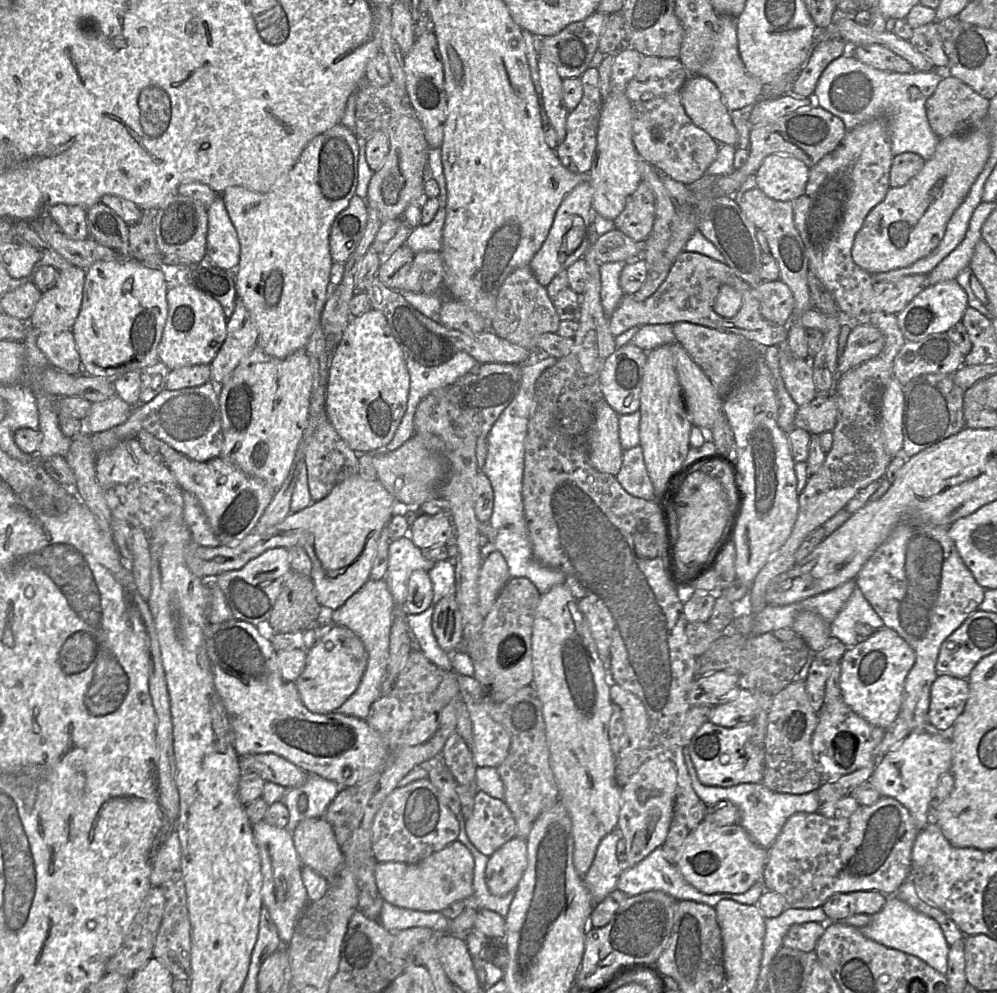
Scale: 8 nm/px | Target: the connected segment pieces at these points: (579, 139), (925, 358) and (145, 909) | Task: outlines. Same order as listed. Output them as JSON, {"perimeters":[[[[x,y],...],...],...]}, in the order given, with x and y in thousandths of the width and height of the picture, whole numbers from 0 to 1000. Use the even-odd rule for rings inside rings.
{"perimeters":[[[[591,67],[582,78],[585,96],[579,108],[571,112],[568,121],[568,139],[557,150],[565,167],[576,174],[590,174],[594,168],[599,148],[599,134],[605,100],[601,91],[601,72]]],[[[949,334],[925,342],[908,343],[896,364],[896,379],[908,388],[926,377],[956,378],[966,368],[967,358]]],[[[151,892],[144,908],[135,921],[120,957],[106,971],[106,980],[116,979],[124,984],[130,984],[143,975],[153,964],[153,955],[162,927],[165,904],[159,893]]]]}

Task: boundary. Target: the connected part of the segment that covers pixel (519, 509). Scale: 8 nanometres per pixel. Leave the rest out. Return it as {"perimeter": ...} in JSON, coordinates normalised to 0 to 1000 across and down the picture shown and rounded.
{"perimeter":[[[551,359],[536,367],[523,367],[523,386],[521,394],[512,407],[505,413],[494,427],[488,441],[488,459],[482,474],[490,482],[494,497],[495,509],[490,527],[498,535],[494,546],[481,552],[484,562],[494,555],[501,555],[507,562],[512,581],[528,581],[547,598],[554,591],[566,588],[568,579],[559,573],[552,572],[538,564],[534,557],[534,548],[527,523],[524,483],[526,476],[526,444],[529,438],[530,422],[535,408],[537,386],[543,376],[555,369],[559,362]]]}

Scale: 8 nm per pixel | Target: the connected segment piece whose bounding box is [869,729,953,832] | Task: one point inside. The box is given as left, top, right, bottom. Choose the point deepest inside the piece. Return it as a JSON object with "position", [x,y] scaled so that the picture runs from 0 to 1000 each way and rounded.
{"position":[912,778]}

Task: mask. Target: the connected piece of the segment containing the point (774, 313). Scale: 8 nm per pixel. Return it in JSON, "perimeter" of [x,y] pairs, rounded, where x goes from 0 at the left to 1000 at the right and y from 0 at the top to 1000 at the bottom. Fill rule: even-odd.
{"perimeter":[[[781,281],[764,283],[754,289],[764,319],[777,327],[789,328],[796,310],[796,300],[791,289]]]}

